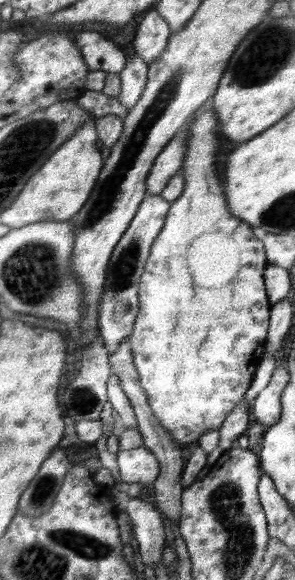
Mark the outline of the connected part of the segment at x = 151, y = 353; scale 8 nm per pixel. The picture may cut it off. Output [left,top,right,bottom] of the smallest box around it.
[129,110,272,449]

